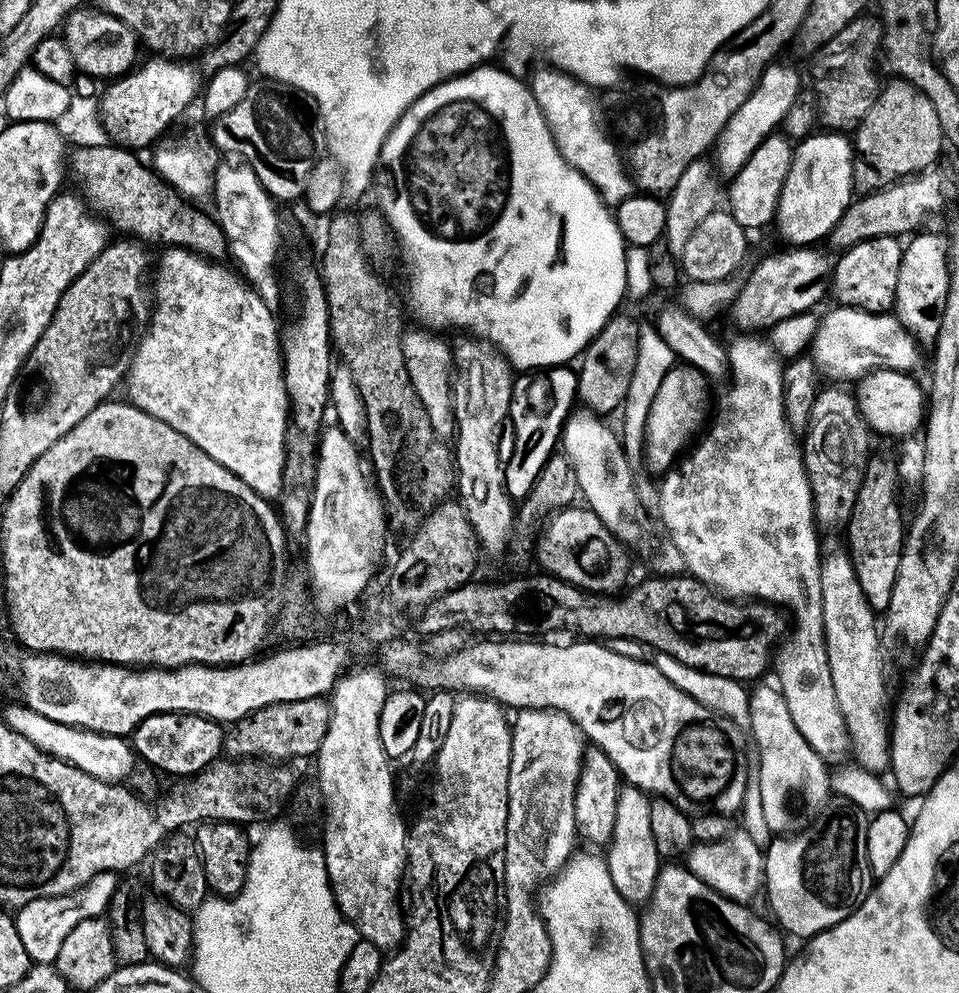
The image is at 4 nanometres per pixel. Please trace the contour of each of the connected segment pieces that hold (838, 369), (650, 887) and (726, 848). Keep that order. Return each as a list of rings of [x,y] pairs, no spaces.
[[[836,306],[834,308],[833,312],[828,312],[825,316],[819,317],[819,324],[810,343],[811,358],[816,364],[817,373],[828,379],[825,381],[848,382],[844,380],[851,380],[852,382],[873,369],[889,368],[890,371],[907,374],[913,371],[911,368],[916,364],[916,347],[918,344],[898,317],[882,312],[865,312],[858,307]]]
[[[624,786],[619,789],[612,838],[606,845],[606,851],[608,873],[610,882],[614,882],[614,890],[622,894],[627,904],[643,905],[652,896],[662,867],[662,857],[651,832],[651,803],[649,797],[639,788]]]
[[[743,830],[733,831],[720,840],[712,840],[708,843],[696,842],[687,849],[686,867],[693,872],[706,886],[710,886],[718,894],[722,894],[728,900],[747,905],[756,895],[761,895],[764,883],[764,852],[761,845],[750,838],[750,834]]]

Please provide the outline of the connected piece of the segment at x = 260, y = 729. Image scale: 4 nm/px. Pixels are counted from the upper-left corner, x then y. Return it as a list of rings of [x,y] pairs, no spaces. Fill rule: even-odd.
[[[325,697],[266,705],[233,723],[225,733],[223,749],[231,757],[265,758],[288,762],[290,758],[313,757],[320,751],[329,724],[331,705]]]

